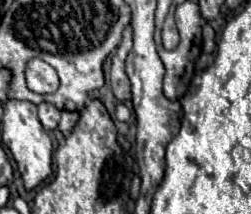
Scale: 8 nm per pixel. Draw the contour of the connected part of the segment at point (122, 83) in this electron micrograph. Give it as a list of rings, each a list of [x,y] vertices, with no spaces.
[[[131,26],[125,28],[123,32],[123,40],[115,52],[115,56],[111,58],[111,90],[115,94],[115,98],[119,102],[127,102],[131,100],[131,92],[129,92],[129,78],[125,74],[125,58],[131,50]]]

